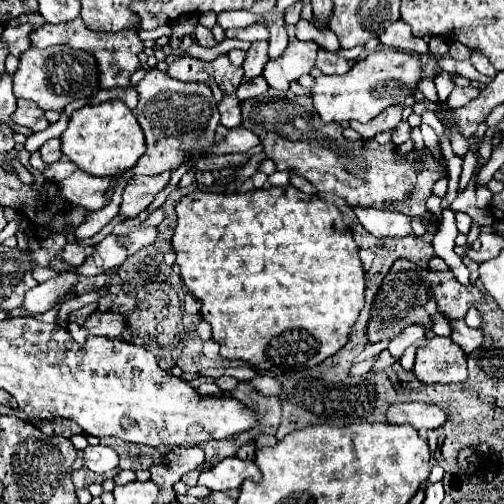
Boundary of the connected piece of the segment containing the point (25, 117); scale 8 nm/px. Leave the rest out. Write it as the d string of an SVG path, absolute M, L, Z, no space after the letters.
M27 99L17 101L17 111L13 113L13 121L29 127L33 131L43 131L49 127L43 109L39 109L39 105L35 105L33 101L27 101Z

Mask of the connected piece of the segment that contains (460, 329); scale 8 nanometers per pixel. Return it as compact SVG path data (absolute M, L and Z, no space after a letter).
M453 321L451 327L453 327L451 339L457 341L457 345L461 345L461 349L465 353L473 353L483 343L483 329L481 327L479 329L467 327L465 321Z

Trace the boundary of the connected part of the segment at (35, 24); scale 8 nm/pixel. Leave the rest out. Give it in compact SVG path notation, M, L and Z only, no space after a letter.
M23 13L15 19L11 19L3 29L3 39L9 43L9 51L13 55L21 55L31 47L29 35L35 29L41 29L45 25L43 17L39 13Z

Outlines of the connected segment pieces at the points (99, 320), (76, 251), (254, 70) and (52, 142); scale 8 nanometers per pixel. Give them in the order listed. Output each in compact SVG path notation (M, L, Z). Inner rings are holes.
M93 311L83 327L69 323L69 333L79 345L85 345L87 337L91 337L91 335L101 335L107 339L129 339L131 337L125 315L99 313L99 311Z
M67 243L65 249L63 249L63 261L69 263L69 265L75 265L79 267L91 253L95 251L95 245L89 245L89 247L81 247L77 243Z
M253 41L251 49L247 49L247 57L243 61L245 77L253 79L253 77L261 75L265 63L267 63L267 41Z
M49 139L49 141L39 149L39 153L41 153L41 157L43 157L43 161L45 161L47 165L59 161L59 159L63 157L61 141L59 141L59 139Z

